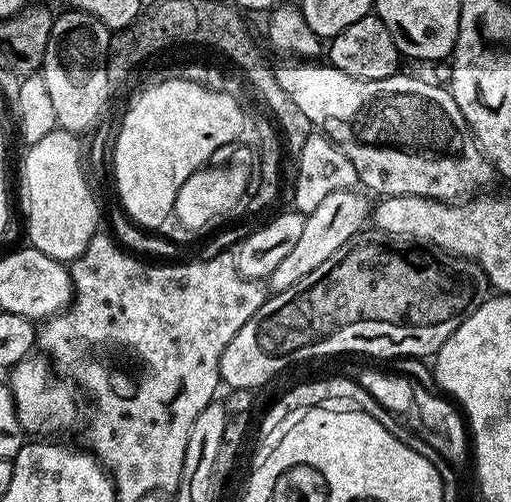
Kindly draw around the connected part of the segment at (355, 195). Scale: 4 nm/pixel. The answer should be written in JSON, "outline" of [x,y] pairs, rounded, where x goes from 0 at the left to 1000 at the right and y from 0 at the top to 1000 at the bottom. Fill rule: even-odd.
{"outline":[[[677,376],[644,388],[634,402],[620,410],[620,420],[595,430],[589,470],[583,472],[581,486],[573,490],[573,500],[566,500],[566,508],[558,508],[558,516],[550,516],[550,524],[542,524],[542,532],[530,542],[528,582],[532,586],[548,584],[589,564],[589,556],[597,556],[597,548],[605,548],[605,540],[628,532],[628,524],[636,524],[636,516],[644,516],[644,508],[652,508],[652,500],[659,500],[659,492],[673,488],[683,474],[712,454],[710,438],[716,432],[720,438],[722,408],[718,416],[718,400],[703,386],[703,380]]]}

